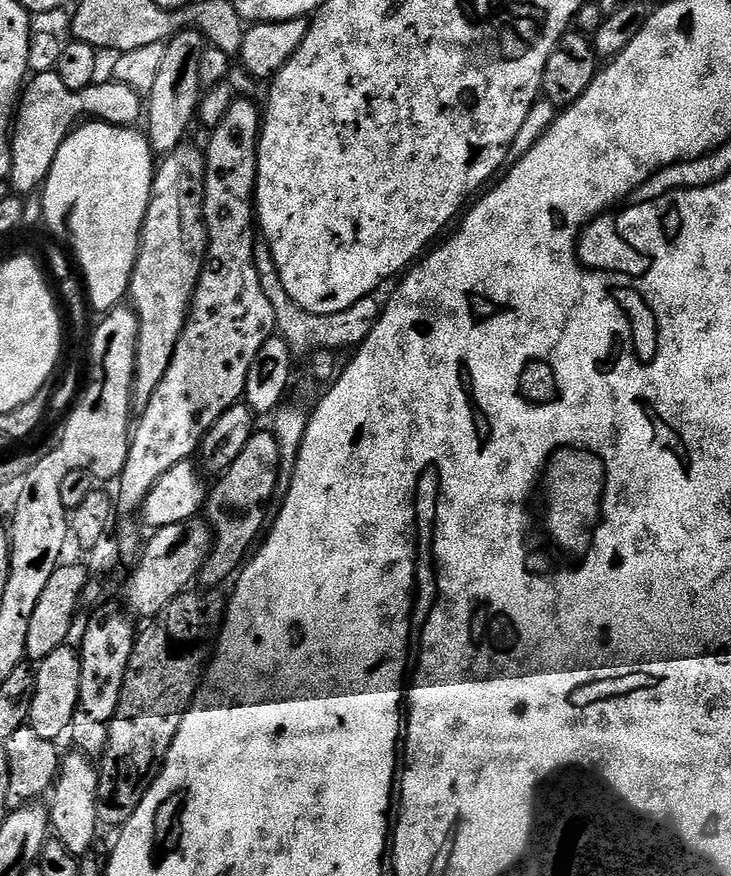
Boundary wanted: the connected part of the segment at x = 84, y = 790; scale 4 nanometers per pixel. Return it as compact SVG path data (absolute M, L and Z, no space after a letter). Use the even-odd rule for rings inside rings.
M72 750L72 753L65 753L61 757L60 770L57 773L56 782L50 794L52 804L49 803L48 806L49 823L55 839L60 840L78 858L84 857L83 855L91 848L96 838L97 830L100 830L100 823L97 818L97 788L99 785L99 769L91 757L84 755L79 750Z

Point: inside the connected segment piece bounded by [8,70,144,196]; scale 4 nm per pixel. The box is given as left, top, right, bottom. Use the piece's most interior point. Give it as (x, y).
(48, 110)

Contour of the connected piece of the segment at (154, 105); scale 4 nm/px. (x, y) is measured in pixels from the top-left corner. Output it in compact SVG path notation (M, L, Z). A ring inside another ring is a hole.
M199 31L177 32L164 44L162 66L154 82L154 90L146 96L146 135L153 153L167 154L185 139L184 136L197 119L202 89L199 84L199 56L203 54L206 40Z

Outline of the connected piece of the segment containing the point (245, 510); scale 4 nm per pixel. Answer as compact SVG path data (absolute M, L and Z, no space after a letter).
M268 430L253 431L242 454L234 458L232 465L217 479L220 481L213 488L211 485L206 496L206 519L212 530L212 549L201 566L198 577L199 583L204 583L205 589L219 589L219 584L226 583L228 579L229 583L249 559L265 527L264 515L268 512L268 503L276 492L276 483L280 478L282 479L279 446L273 433Z

